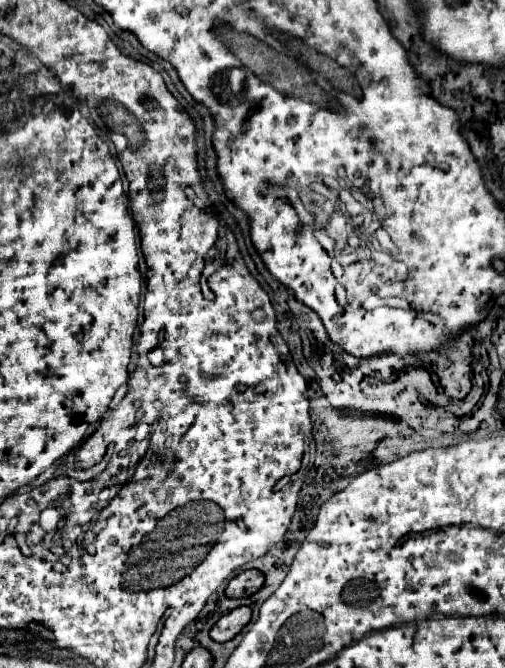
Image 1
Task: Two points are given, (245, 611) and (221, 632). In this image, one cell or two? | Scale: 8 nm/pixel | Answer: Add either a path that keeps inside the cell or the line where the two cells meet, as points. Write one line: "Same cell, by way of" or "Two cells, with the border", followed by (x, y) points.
Same cell, by way of (229, 633)

